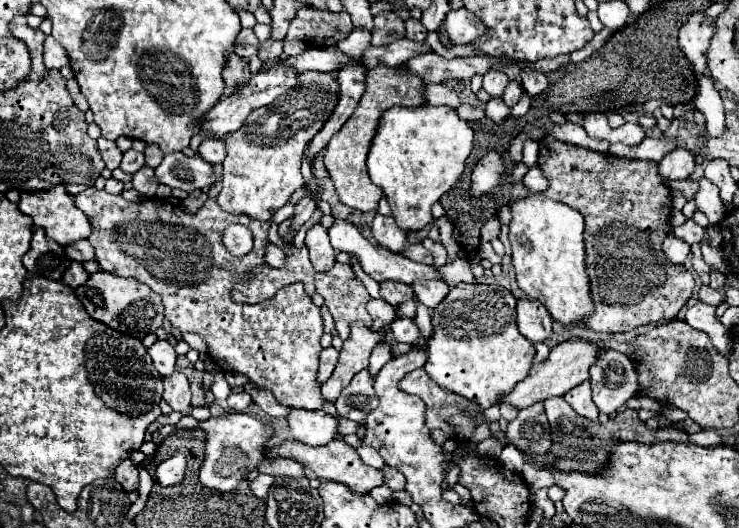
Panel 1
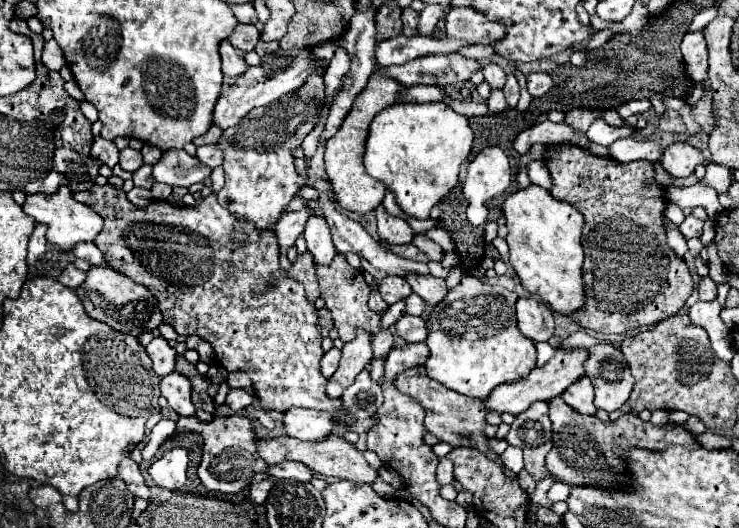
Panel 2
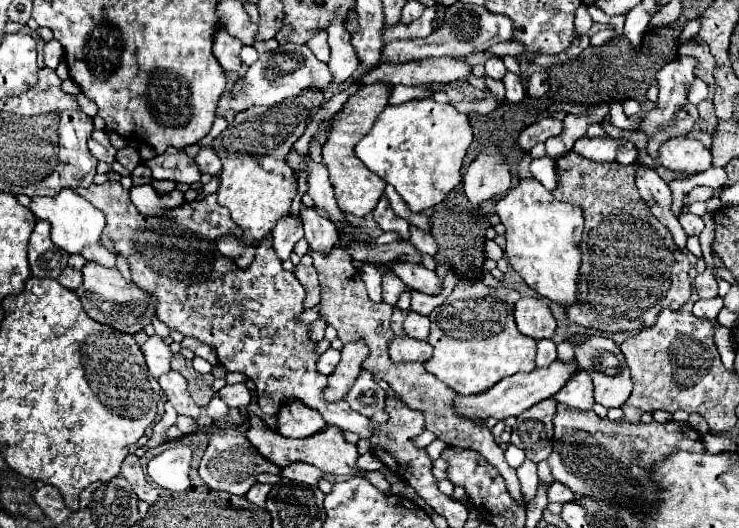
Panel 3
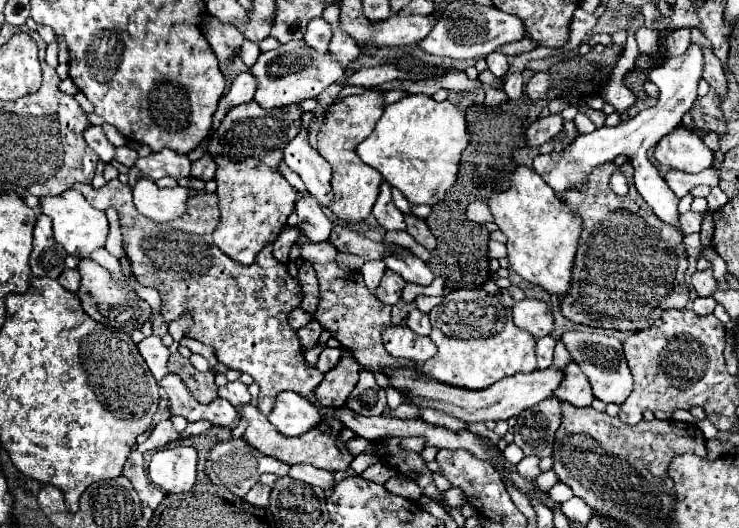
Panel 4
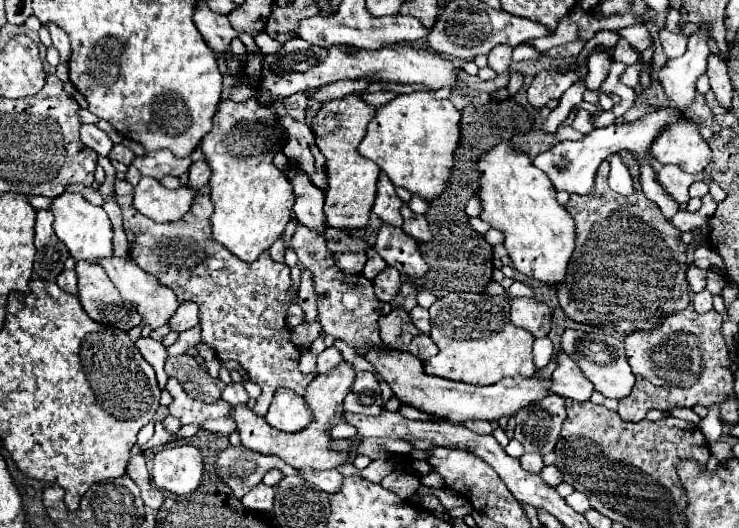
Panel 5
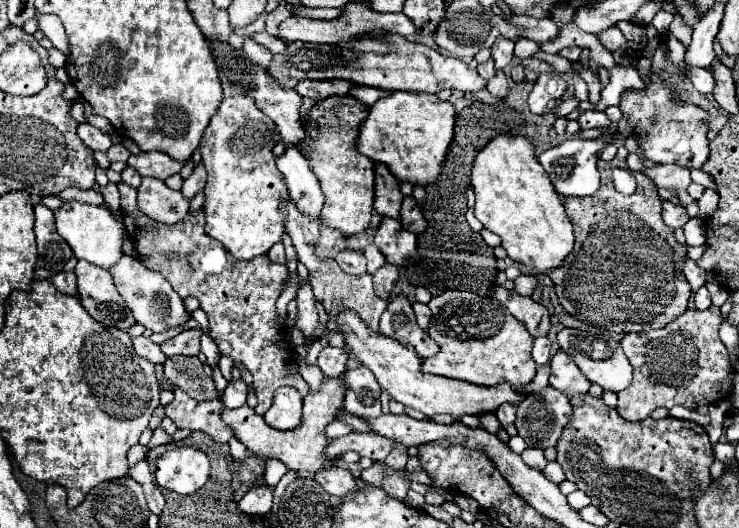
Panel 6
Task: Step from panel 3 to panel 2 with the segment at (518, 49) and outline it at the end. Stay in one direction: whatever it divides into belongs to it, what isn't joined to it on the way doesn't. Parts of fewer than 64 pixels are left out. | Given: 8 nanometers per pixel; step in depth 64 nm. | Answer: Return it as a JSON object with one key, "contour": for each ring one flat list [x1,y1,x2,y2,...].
{"contour":[[473,44,462,48,458,53,466,58,479,60,490,57,495,51,490,45]]}

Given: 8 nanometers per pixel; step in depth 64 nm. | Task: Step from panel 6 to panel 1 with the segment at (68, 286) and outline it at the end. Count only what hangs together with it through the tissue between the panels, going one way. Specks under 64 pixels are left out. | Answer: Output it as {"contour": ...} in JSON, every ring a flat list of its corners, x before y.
{"contour":[[70,262,68,270,66,270,64,276,62,276,62,282,64,282,66,286,70,286,70,288,78,288,78,286,82,286,86,280,88,280,88,274,86,274,86,270,82,268,80,262]]}

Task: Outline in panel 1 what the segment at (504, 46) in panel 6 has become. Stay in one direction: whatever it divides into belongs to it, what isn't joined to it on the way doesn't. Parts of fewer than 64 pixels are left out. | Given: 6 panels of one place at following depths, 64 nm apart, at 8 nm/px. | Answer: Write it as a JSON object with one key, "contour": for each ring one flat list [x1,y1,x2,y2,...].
{"contour":[[492,70,492,72,486,72,486,74,484,74,484,84,482,84,482,88,484,88,490,96,498,98,498,96,502,96,506,84,508,84,508,76,506,76,504,72,500,72,500,70]]}

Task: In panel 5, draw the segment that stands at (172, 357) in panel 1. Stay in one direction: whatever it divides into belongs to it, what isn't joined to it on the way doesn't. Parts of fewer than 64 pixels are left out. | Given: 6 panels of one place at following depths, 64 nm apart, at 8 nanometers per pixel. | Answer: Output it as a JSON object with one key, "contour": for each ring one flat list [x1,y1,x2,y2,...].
{"contour":[[140,336,136,340,136,348,154,366,156,376,158,376,158,384,160,384,160,388,164,388,164,384,168,382,168,374,164,372,164,362,166,362,168,354,166,354,166,348,162,346,162,342,156,342,152,338,142,338]]}

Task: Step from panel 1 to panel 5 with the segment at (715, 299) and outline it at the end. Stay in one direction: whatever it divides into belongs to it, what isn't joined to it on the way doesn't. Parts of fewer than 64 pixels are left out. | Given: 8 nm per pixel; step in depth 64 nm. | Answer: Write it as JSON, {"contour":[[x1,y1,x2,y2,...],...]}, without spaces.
{"contour":[[688,266,686,278,688,278,688,284,694,292,702,292,706,288,706,270,700,270,696,266]]}

